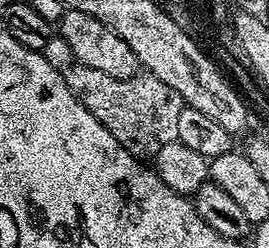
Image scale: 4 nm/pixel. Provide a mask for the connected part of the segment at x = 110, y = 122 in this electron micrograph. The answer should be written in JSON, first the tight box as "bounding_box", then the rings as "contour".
{"bounding_box":[42,37,185,157],"contour":[[[52,37],[49,45],[42,51],[45,61],[61,73],[65,85],[77,98],[121,141],[123,148],[136,157],[153,157],[161,149],[161,145],[169,145],[177,140],[177,117],[181,117],[185,106],[181,93],[169,89],[165,81],[146,73],[134,75],[132,79],[114,79],[109,73],[101,73],[101,69],[89,69],[77,57],[73,57],[73,49],[65,45],[62,37]]]}

